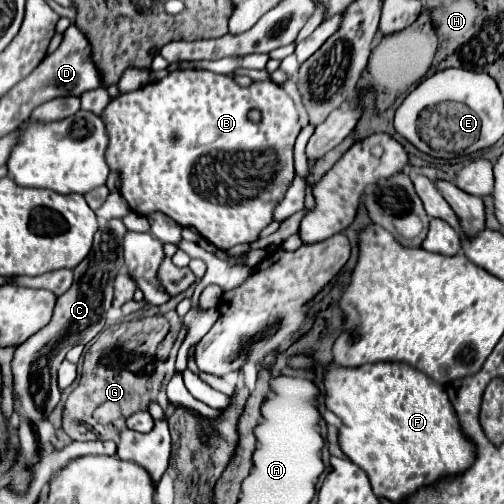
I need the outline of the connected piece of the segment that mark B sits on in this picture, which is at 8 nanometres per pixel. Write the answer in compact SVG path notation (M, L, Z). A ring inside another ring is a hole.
M174 70L158 82L114 98L102 118L110 136L106 160L112 170L120 172L120 192L130 208L144 216L164 212L180 226L196 228L220 250L256 242L294 180L294 142L300 120L292 98L272 82L252 82L244 88L230 76L206 70ZM252 108L260 112L260 122L248 120Z

